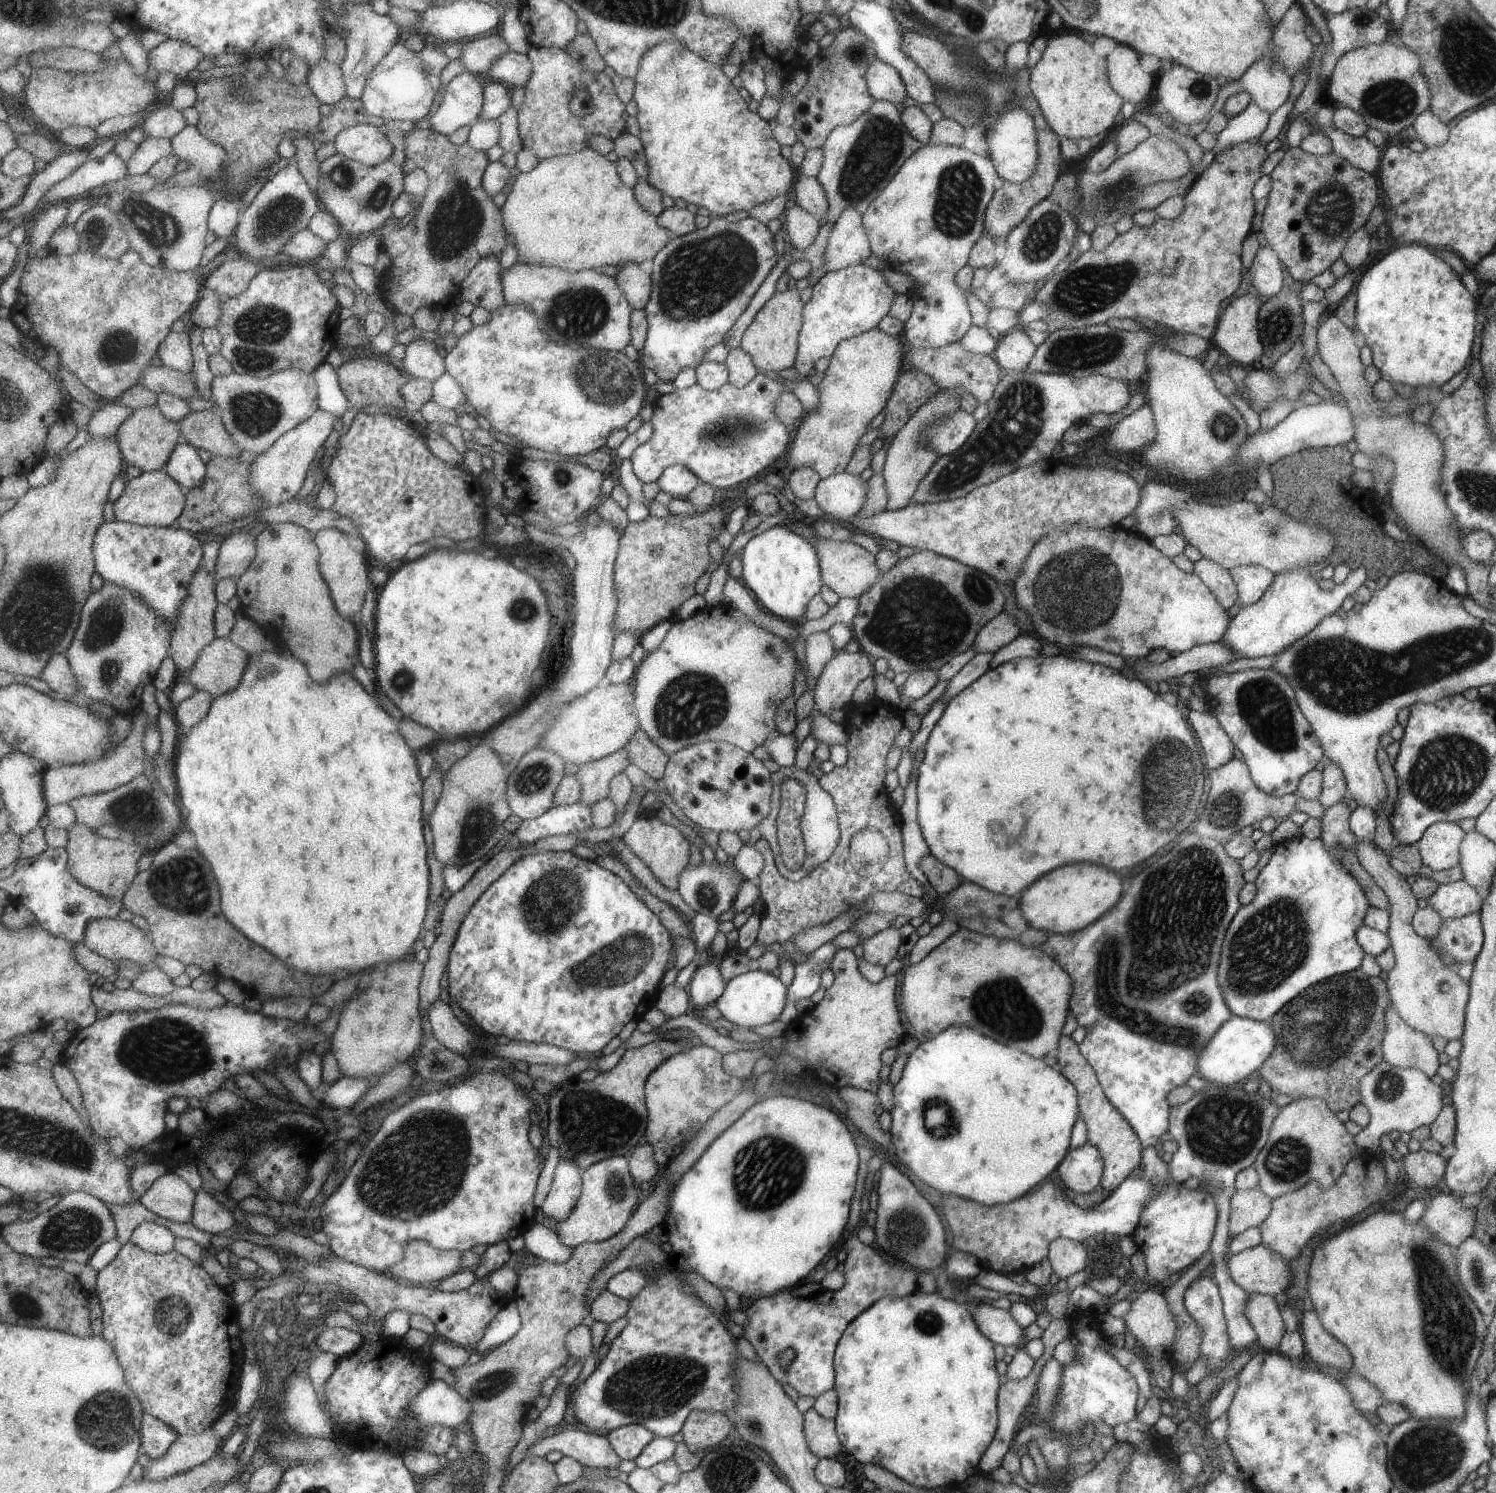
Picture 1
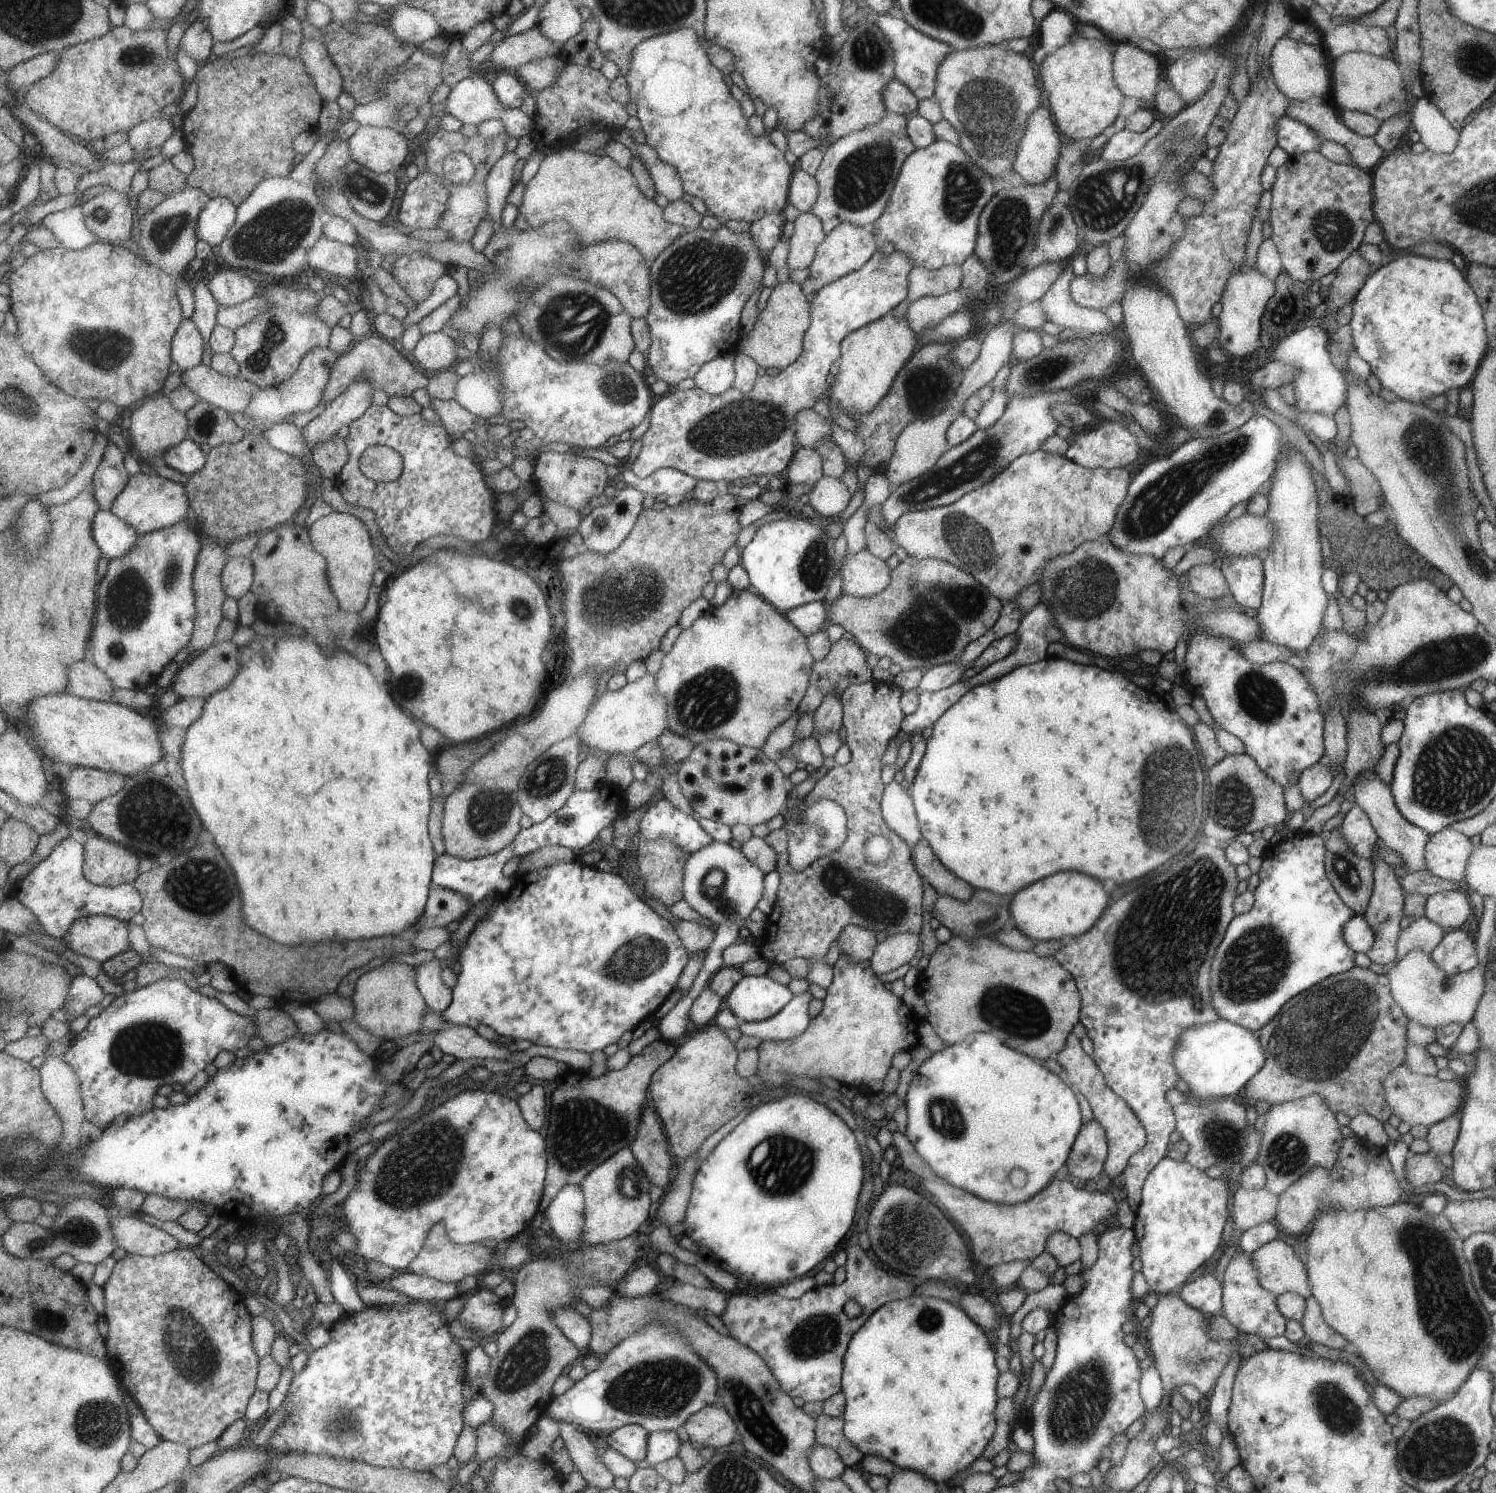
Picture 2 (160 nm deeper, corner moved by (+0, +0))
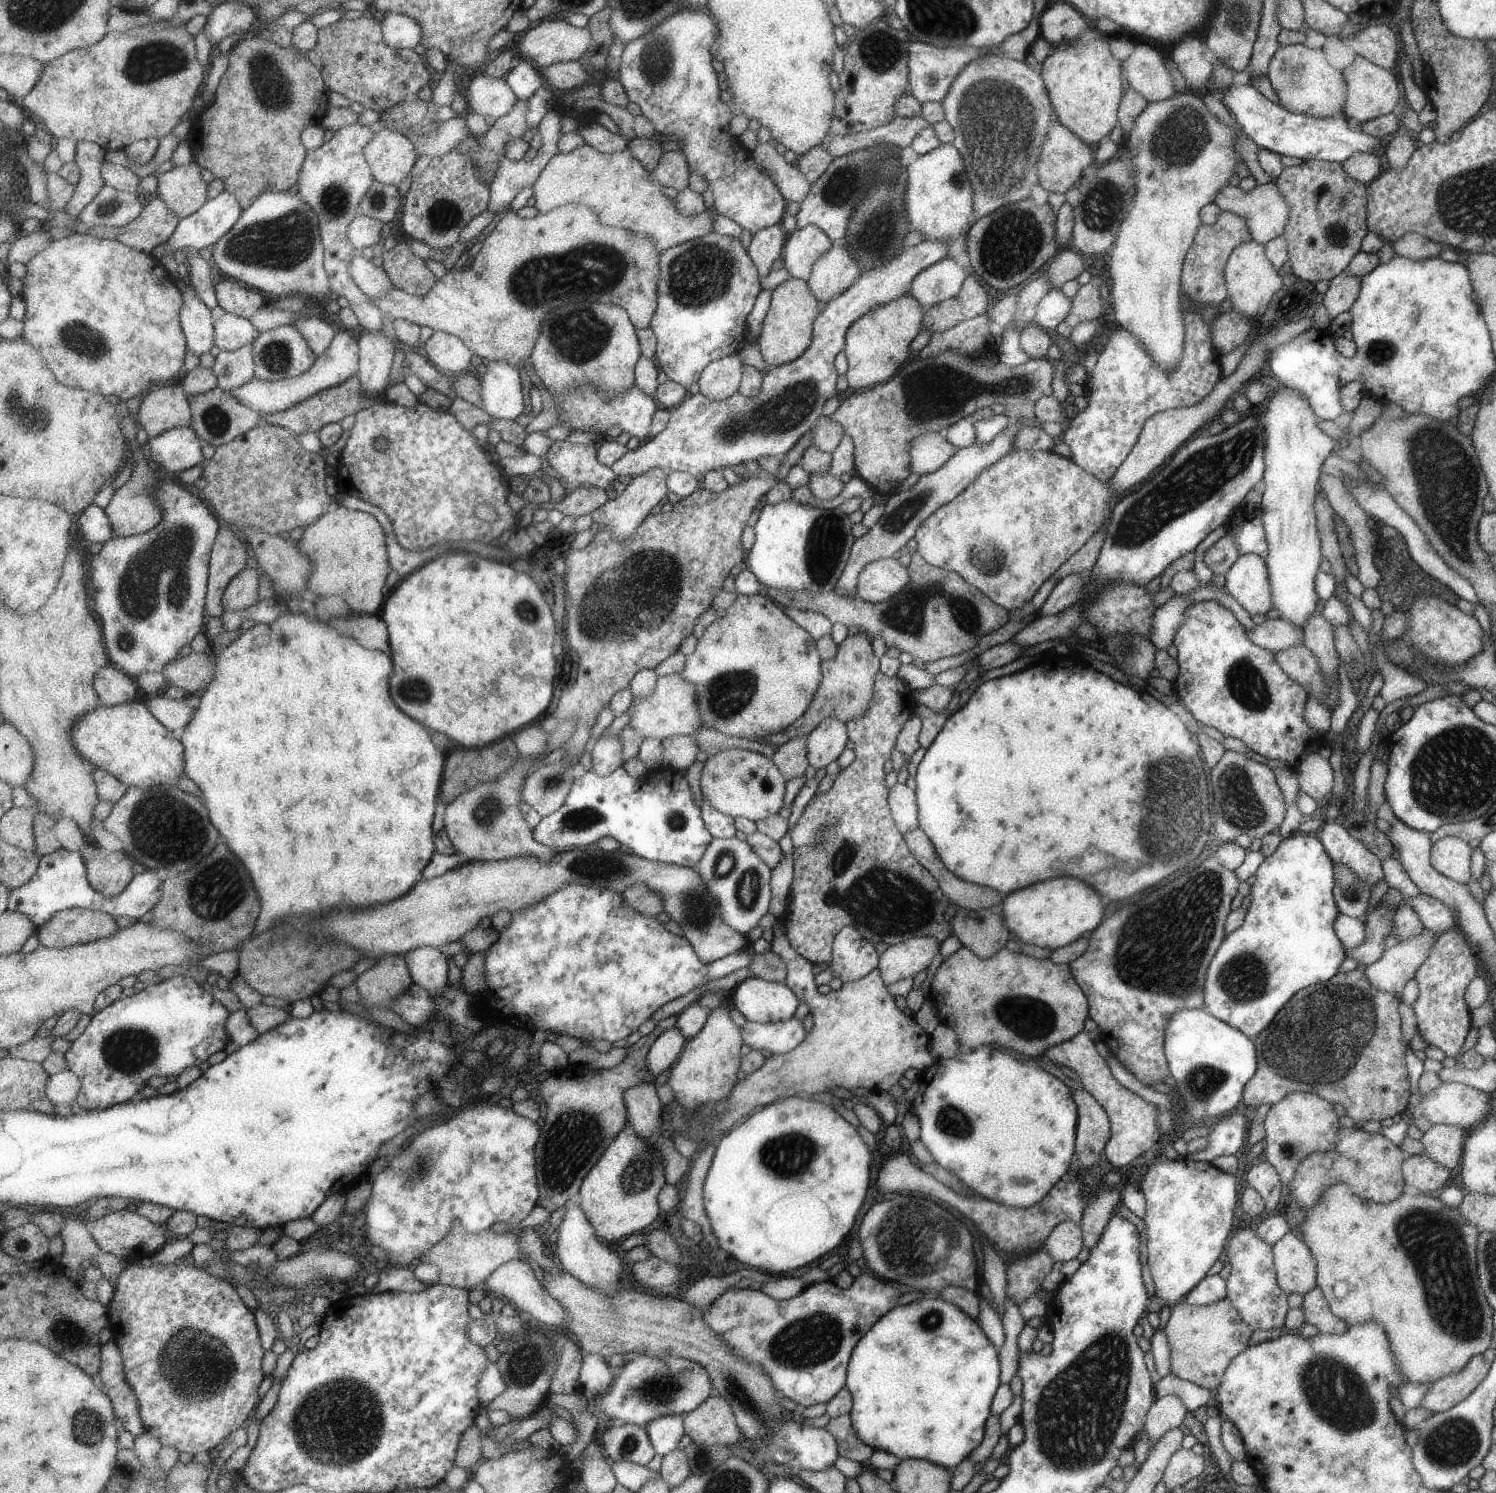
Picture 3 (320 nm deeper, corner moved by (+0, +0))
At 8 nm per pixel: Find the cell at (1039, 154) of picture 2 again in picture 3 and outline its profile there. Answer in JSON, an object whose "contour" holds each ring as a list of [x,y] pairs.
{"contour":[[[1055,121],[1051,125],[1050,131],[1046,132],[1046,139],[1040,148],[1037,164],[1038,184],[1047,192],[1065,194],[1075,184],[1075,180],[1081,179],[1083,168],[1089,166],[1091,160],[1093,160],[1093,154],[1091,154],[1091,150],[1087,154],[1085,143],[1079,140],[1079,137],[1076,137],[1070,129]]]}

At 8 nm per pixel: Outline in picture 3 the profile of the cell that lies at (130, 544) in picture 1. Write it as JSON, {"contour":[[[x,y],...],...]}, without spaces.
{"contour":[[[95,504],[79,515],[78,524],[79,533],[87,542],[105,544],[116,536],[108,514]]]}

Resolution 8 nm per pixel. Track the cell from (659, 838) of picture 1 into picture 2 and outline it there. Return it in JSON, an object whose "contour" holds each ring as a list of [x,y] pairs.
{"contour":[[[667,839],[637,841],[638,872],[648,892],[671,906],[682,898],[682,880],[690,853]]]}

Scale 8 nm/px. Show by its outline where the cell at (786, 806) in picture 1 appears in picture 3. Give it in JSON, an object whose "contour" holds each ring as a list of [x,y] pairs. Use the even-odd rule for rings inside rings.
{"contour":[[[881,671],[874,676],[874,691],[872,694],[872,703],[868,710],[859,718],[845,721],[846,734],[848,739],[853,742],[854,759],[849,766],[840,769],[839,774],[835,777],[833,785],[825,794],[818,794],[817,792],[811,797],[804,812],[799,816],[797,823],[789,832],[792,840],[792,855],[793,855],[793,874],[790,884],[790,894],[788,896],[788,904],[786,905],[785,914],[781,918],[781,923],[784,924],[784,935],[787,937],[791,948],[806,958],[810,963],[814,964],[829,964],[832,959],[832,940],[835,934],[844,926],[852,926],[858,930],[858,933],[871,944],[876,946],[883,943],[886,946],[896,945],[897,943],[905,942],[909,939],[919,937],[929,937],[938,940],[942,943],[949,936],[949,924],[943,920],[943,912],[947,908],[947,897],[942,893],[941,886],[938,881],[931,876],[931,873],[923,868],[922,865],[915,860],[913,853],[907,848],[905,838],[902,833],[898,831],[894,820],[890,815],[890,808],[888,807],[886,796],[887,788],[883,786],[883,762],[890,758],[889,752],[894,748],[895,736],[899,734],[899,730],[905,720],[909,718],[914,712],[915,700],[913,692],[908,688],[908,685],[900,678],[895,676],[885,676]],[[826,821],[832,821],[832,825],[824,827]],[[818,829],[822,831],[820,837],[816,839]]]}

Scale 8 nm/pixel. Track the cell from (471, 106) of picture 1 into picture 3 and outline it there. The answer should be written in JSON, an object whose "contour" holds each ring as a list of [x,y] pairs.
{"contour":[[[479,73],[464,91],[467,111],[495,119],[513,110],[519,100],[514,88],[502,78]]]}

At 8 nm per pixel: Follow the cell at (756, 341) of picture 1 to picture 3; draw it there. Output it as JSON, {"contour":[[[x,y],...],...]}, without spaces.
{"contour":[[[789,277],[778,284],[771,291],[769,309],[756,343],[766,364],[776,367],[797,359],[810,346],[810,340],[813,338],[813,322],[819,313],[817,298],[810,291],[806,281]]]}

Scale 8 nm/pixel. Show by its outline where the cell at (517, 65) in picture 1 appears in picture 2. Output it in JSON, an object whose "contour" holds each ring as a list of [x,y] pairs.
{"contour":[[[561,56],[549,57],[534,60],[515,70],[517,75],[522,78],[522,81],[529,86],[530,92],[535,93],[545,90],[556,80],[559,80],[565,64]]]}

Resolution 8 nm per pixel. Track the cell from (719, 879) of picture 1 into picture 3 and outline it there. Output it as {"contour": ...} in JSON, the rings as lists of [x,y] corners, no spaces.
{"contour":[[[715,837],[693,868],[701,875],[727,926],[745,934],[758,925],[759,919],[768,911],[770,868],[753,852],[746,841],[736,837]]]}

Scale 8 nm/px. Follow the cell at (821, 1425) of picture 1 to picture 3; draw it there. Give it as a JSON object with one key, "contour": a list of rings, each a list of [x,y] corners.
{"contour":[[[848,1415],[831,1417],[824,1427],[837,1441],[839,1455],[864,1465],[867,1464],[867,1460],[871,1456],[873,1449],[870,1446],[864,1445],[858,1439]]]}

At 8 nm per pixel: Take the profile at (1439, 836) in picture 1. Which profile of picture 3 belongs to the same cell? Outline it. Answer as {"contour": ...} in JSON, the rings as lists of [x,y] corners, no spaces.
{"contour":[[[1451,835],[1441,837],[1430,847],[1430,863],[1435,870],[1459,884],[1469,880],[1469,856],[1467,842]]]}

